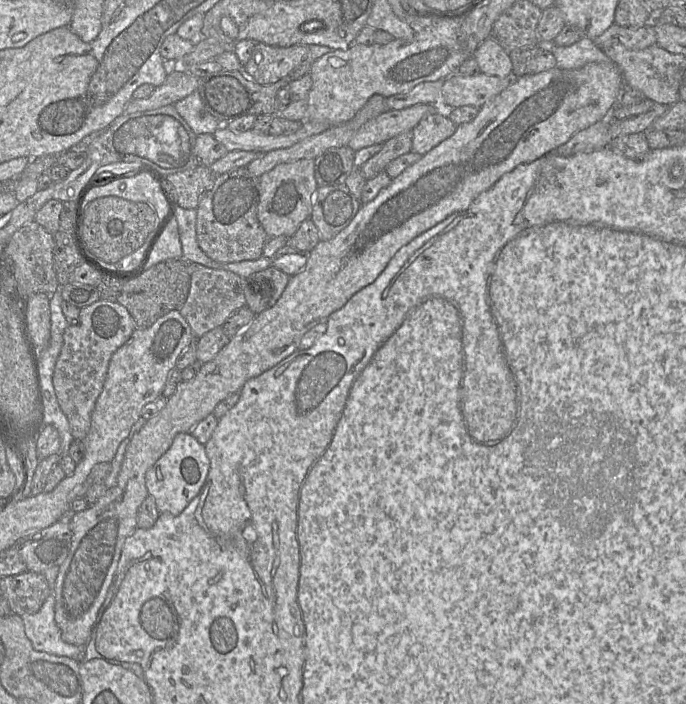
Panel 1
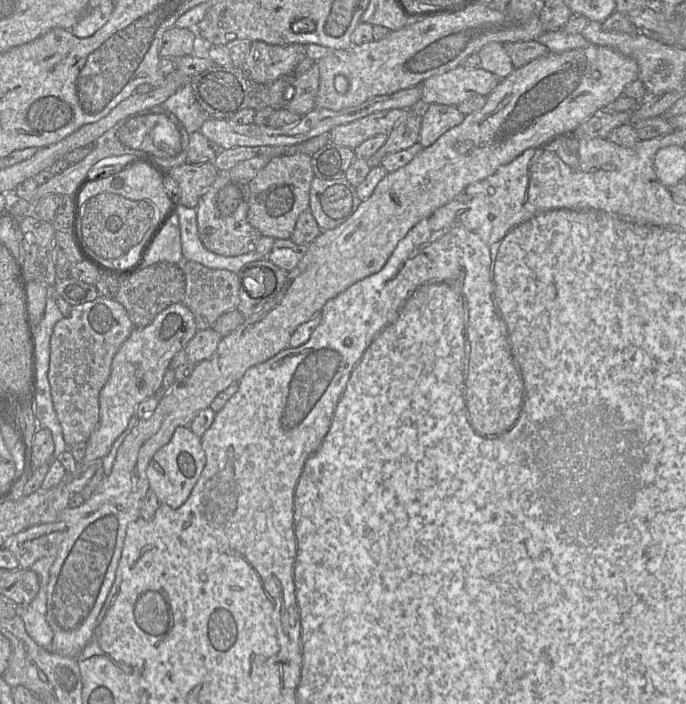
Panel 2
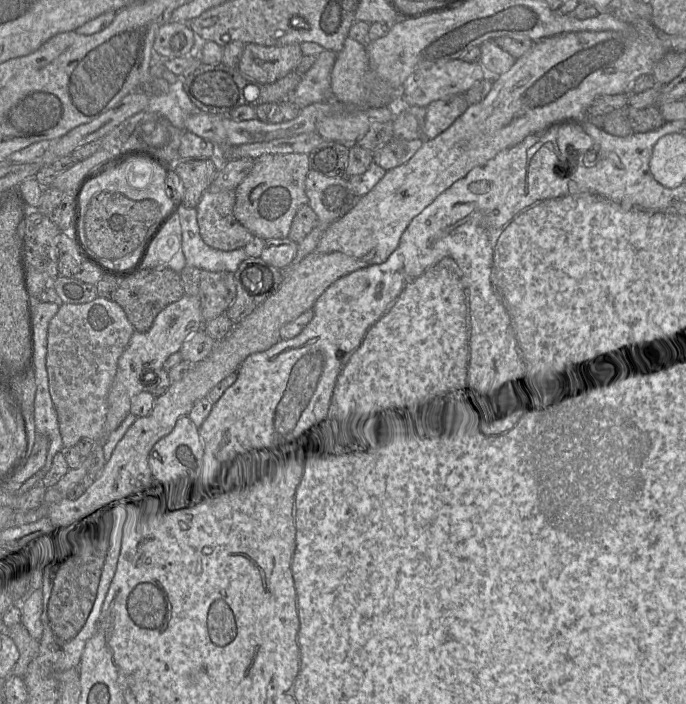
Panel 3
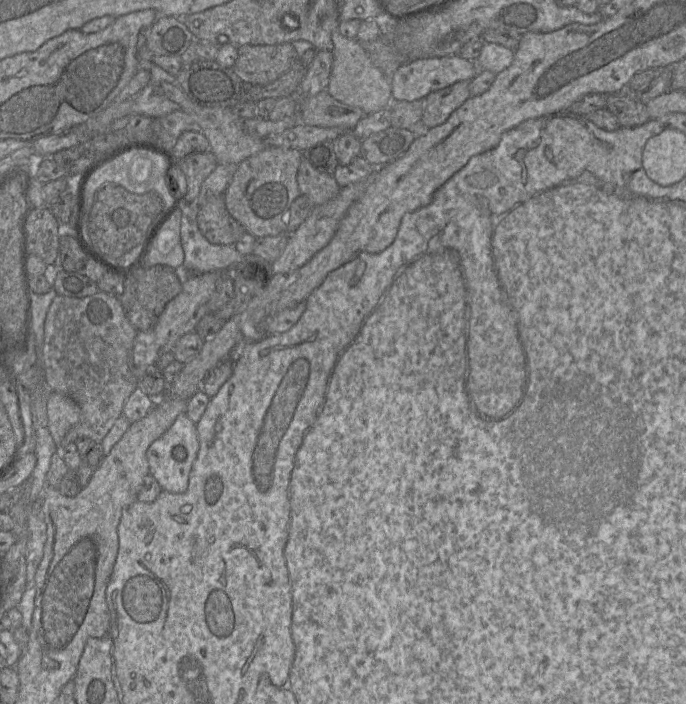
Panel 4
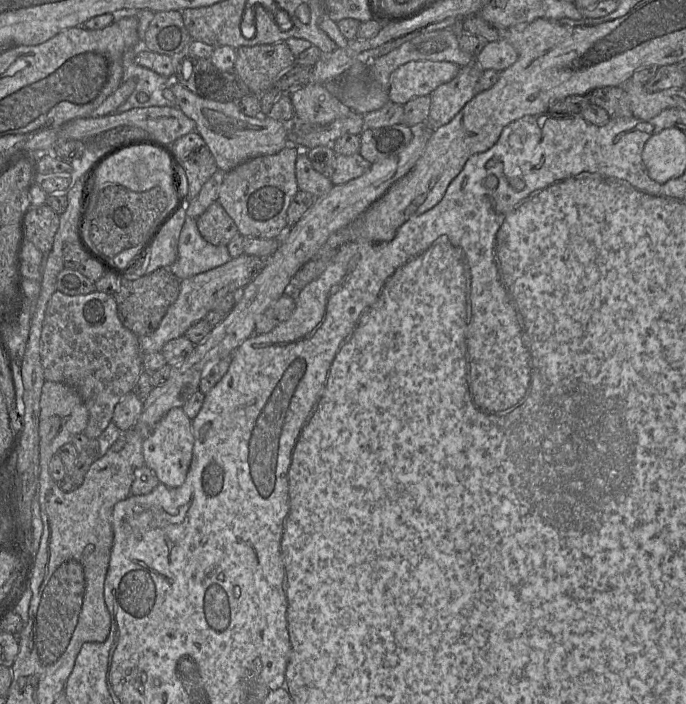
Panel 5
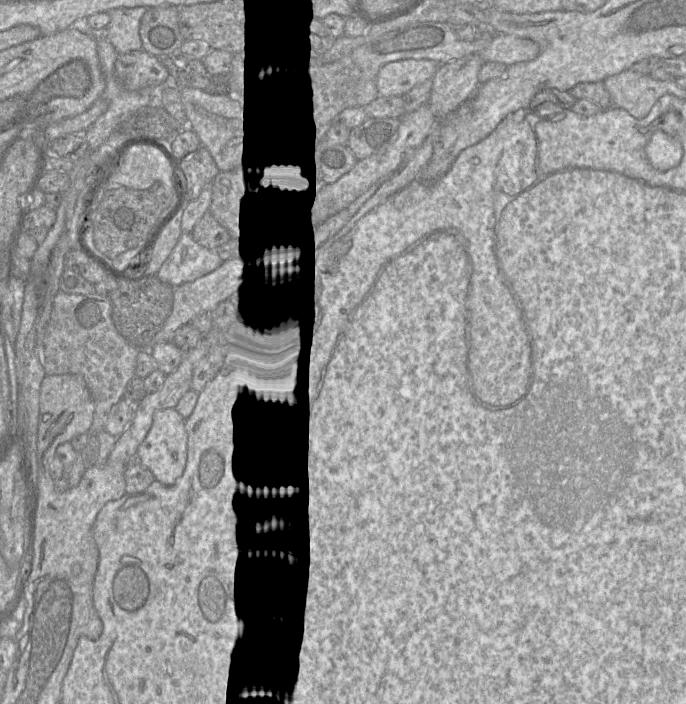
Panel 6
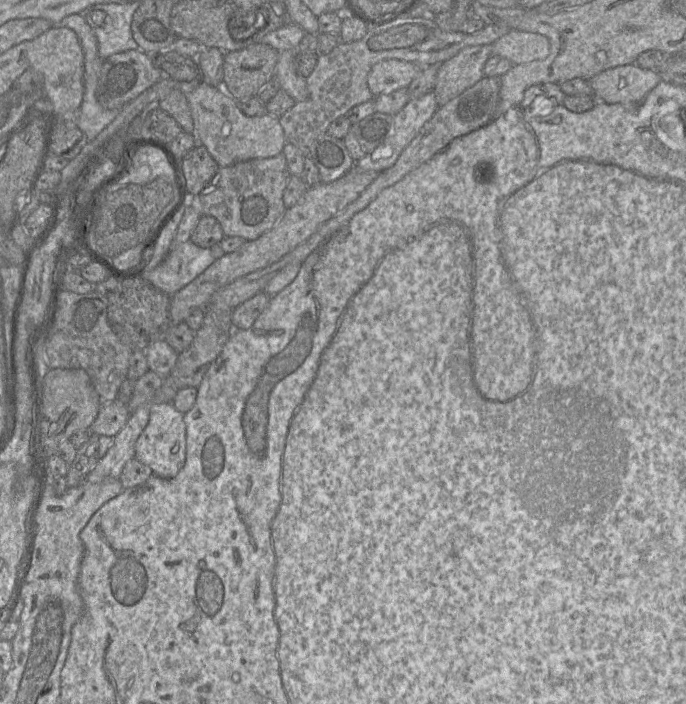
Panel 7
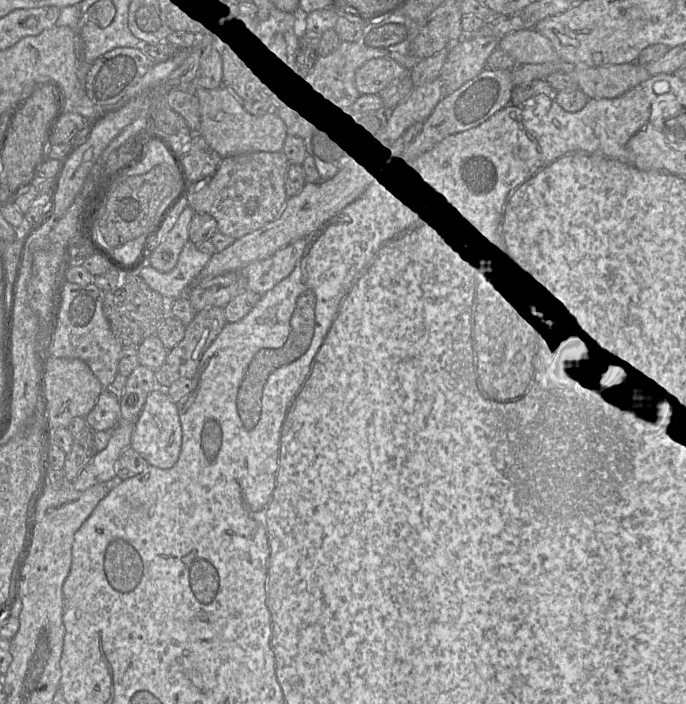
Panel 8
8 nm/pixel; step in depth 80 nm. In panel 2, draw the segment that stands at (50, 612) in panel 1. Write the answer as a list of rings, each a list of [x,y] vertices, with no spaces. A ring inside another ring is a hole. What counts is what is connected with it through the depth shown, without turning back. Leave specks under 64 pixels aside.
[[[40,587],[34,600],[19,609],[28,635],[44,649],[51,650],[53,631],[46,620],[47,587]]]

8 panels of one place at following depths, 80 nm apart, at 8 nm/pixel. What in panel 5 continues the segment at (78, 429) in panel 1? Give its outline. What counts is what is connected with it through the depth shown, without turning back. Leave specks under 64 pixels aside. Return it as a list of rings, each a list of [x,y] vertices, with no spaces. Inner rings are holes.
[[[56,290],[45,312],[40,339],[40,358],[45,381],[60,382],[74,388],[81,396],[89,413],[84,434],[93,439],[112,422],[115,406],[131,392],[142,372],[142,351],[138,337],[121,323],[113,295],[94,291],[86,295],[67,295]]]

